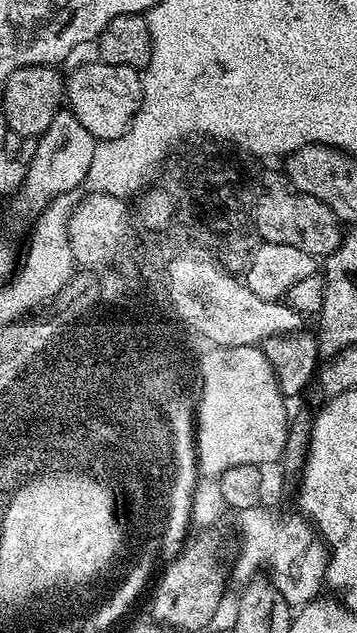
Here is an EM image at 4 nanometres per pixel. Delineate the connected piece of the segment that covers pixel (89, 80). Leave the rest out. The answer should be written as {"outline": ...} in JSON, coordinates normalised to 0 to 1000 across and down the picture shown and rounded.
{"outline":[[[280,95],[249,98],[227,104],[204,118],[190,118],[179,153],[188,156],[190,172],[255,209],[263,221],[331,218],[356,209],[384,174],[395,169],[395,117],[370,104],[314,104]]]}

